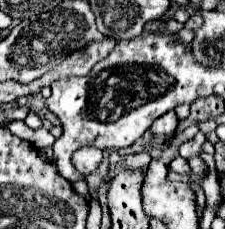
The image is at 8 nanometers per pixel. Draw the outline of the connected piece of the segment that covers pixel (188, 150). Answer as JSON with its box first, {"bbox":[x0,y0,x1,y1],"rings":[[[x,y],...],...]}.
{"bbox":[179,130,205,158],"rings":[[[199,130],[199,132],[195,134],[195,138],[193,138],[193,140],[187,140],[187,142],[183,142],[183,144],[179,146],[179,154],[181,154],[183,158],[189,158],[189,156],[199,156],[203,142],[205,142],[205,134]]]}

